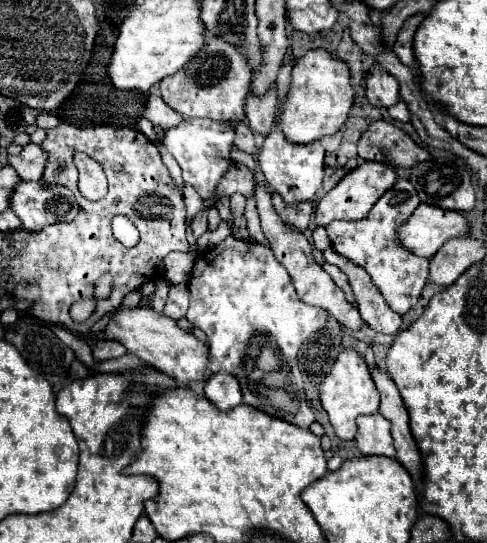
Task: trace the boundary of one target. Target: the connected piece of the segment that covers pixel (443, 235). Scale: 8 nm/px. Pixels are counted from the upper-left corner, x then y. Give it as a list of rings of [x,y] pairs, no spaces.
[[[420,204],[400,228],[400,242],[416,256],[432,258],[446,240],[470,236],[470,224],[460,212]]]

